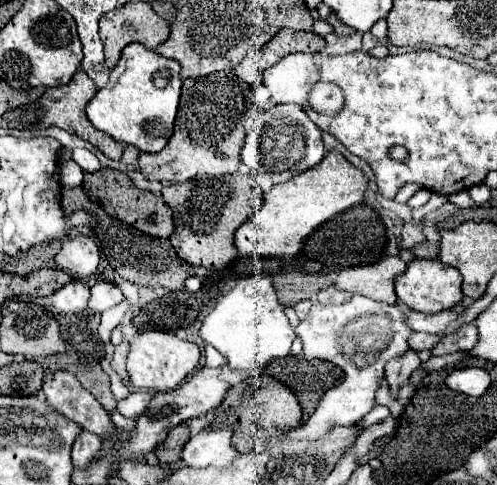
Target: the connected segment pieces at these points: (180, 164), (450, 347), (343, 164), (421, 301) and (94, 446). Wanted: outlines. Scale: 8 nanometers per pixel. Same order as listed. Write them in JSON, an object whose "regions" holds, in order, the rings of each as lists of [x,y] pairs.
{"regions":[[[[210,74],[206,78],[184,80],[180,106],[176,114],[174,134],[166,148],[156,154],[140,154],[140,170],[144,178],[158,182],[186,182],[196,176],[234,174],[240,164],[244,144],[244,124],[254,104],[254,88],[234,74]]],[[[466,324],[462,326],[458,332],[454,332],[452,336],[444,336],[438,346],[434,346],[434,350],[430,350],[434,356],[444,356],[444,354],[454,354],[454,352],[464,352],[474,348],[478,342],[478,332],[474,324]]],[[[330,150],[318,166],[290,178],[290,182],[272,186],[272,190],[264,196],[264,204],[260,206],[260,210],[254,212],[236,230],[234,246],[238,250],[238,256],[296,256],[302,248],[304,238],[310,232],[314,232],[320,224],[328,222],[338,212],[362,204],[366,188],[368,180],[362,174],[362,170],[354,168],[338,150]]],[[[416,258],[408,264],[402,278],[396,280],[396,296],[400,302],[404,302],[408,308],[424,314],[438,314],[442,310],[450,310],[458,304],[462,304],[462,276],[456,268],[450,268],[442,264],[440,260],[426,260]]],[[[84,430],[74,442],[72,462],[76,468],[88,468],[88,464],[96,460],[100,454],[102,454],[102,438]]]]}

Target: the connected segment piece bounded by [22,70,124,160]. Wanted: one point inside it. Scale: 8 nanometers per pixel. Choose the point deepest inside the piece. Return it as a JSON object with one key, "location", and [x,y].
{"location":[64,106]}

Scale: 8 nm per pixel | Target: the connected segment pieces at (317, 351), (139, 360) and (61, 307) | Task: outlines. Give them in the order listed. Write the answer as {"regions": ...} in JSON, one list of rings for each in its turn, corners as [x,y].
{"regions":[[[[358,294],[340,306],[322,306],[320,302],[312,304],[312,310],[296,328],[296,336],[304,346],[304,356],[326,356],[342,368],[344,380],[320,400],[312,414],[312,426],[304,424],[288,434],[292,440],[316,440],[324,436],[330,426],[354,424],[374,408],[374,394],[384,376],[386,362],[408,350],[412,330],[406,326],[404,314],[406,310],[400,304],[392,306]]],[[[142,332],[138,334],[132,344],[126,358],[126,370],[130,374],[130,380],[140,390],[174,390],[186,378],[200,362],[200,350],[196,344],[176,338],[168,332]]],[[[72,280],[52,294],[52,304],[58,312],[82,312],[88,306],[90,288],[80,280]]]]}

